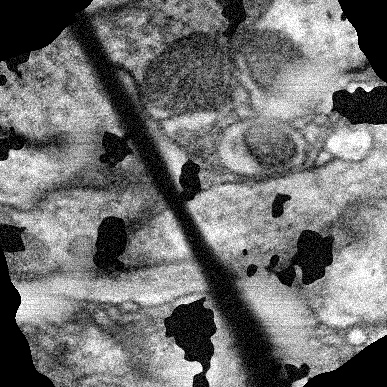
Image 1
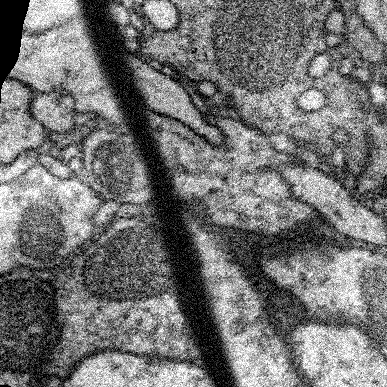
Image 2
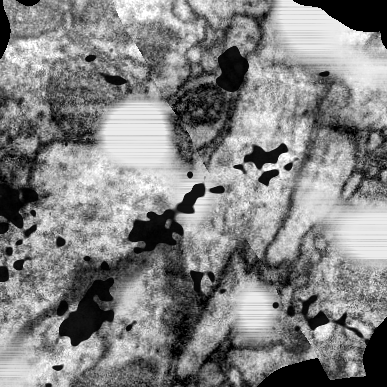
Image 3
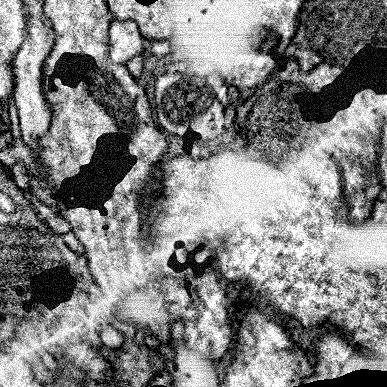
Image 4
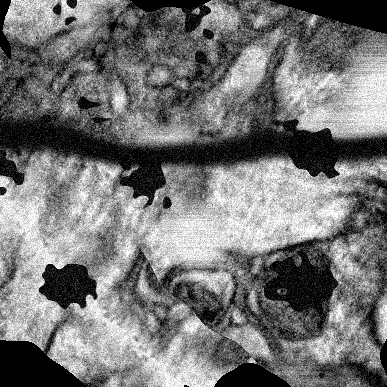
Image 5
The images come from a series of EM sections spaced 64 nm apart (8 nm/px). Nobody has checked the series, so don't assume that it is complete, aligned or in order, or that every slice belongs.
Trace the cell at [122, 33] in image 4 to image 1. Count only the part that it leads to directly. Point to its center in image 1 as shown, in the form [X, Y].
[349, 141]

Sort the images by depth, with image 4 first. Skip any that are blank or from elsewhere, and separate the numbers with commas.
4, 5, 2, 3, 1

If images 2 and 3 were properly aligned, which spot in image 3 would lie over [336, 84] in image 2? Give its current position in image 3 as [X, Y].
[340, 349]

